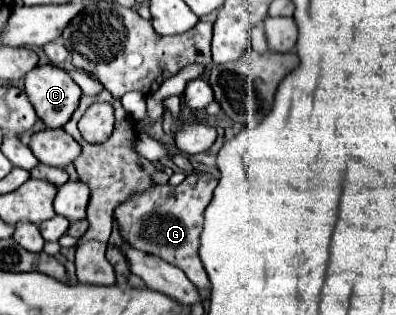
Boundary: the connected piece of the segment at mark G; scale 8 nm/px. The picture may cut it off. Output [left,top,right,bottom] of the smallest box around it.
[114,171,218,289]

